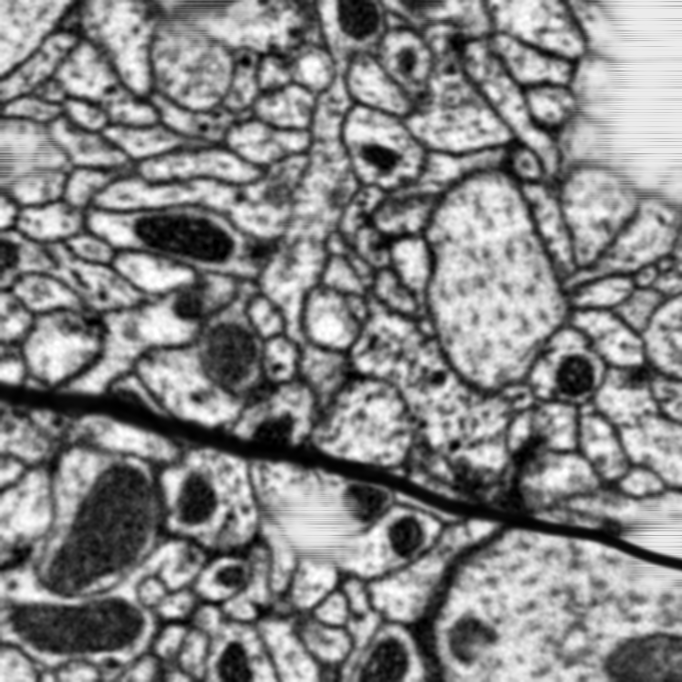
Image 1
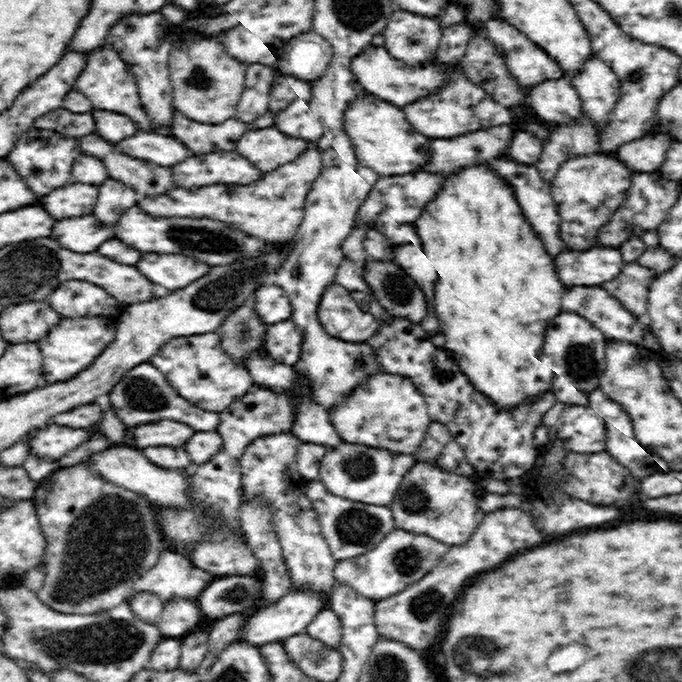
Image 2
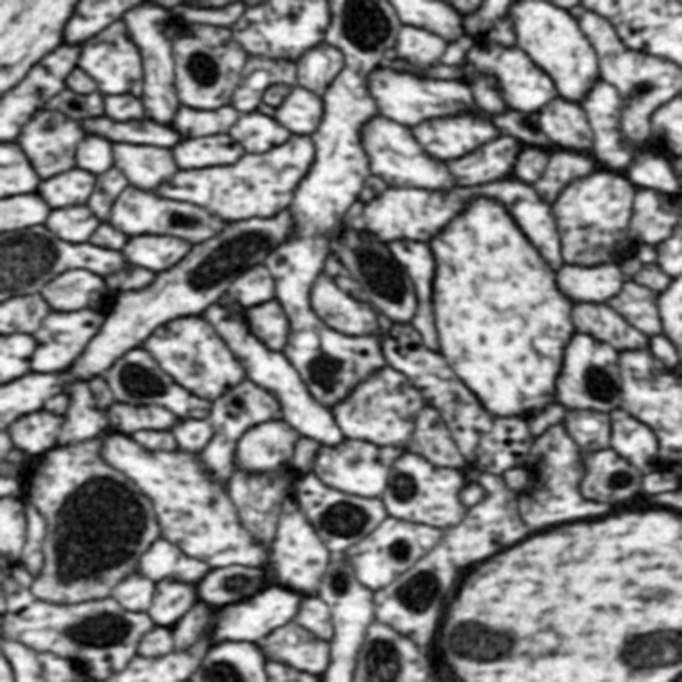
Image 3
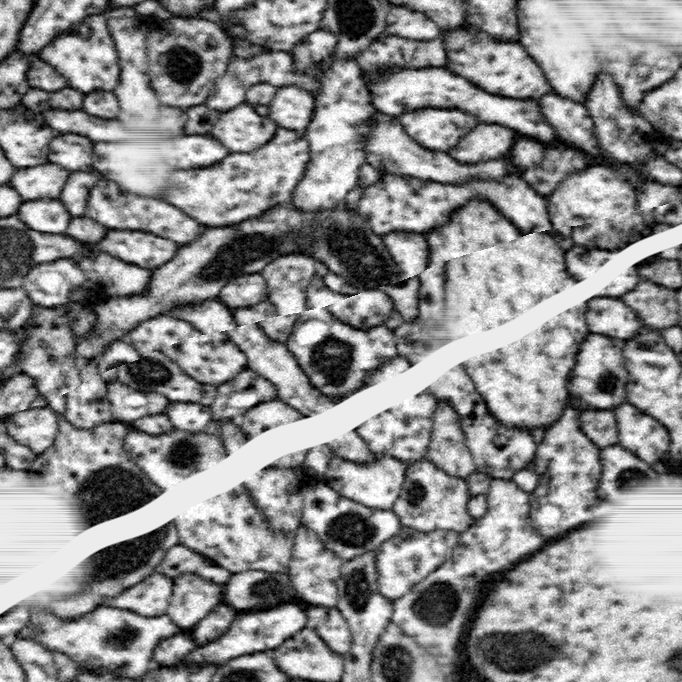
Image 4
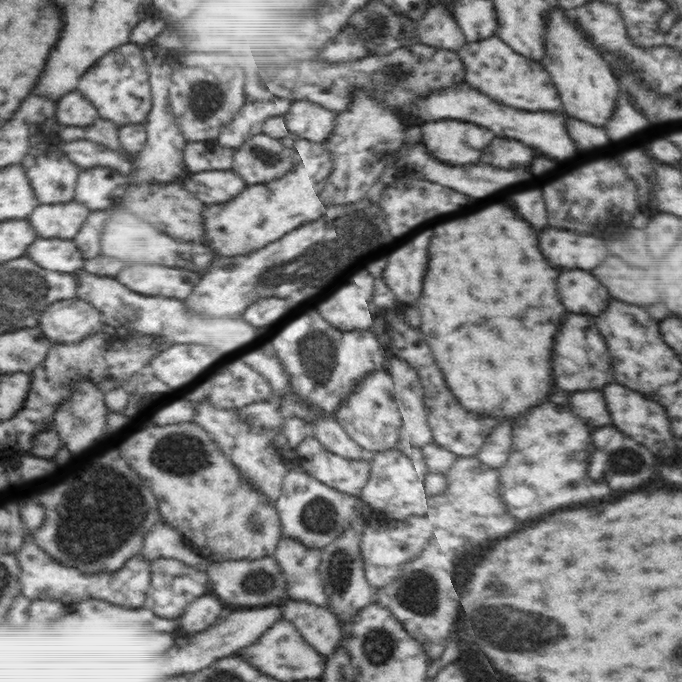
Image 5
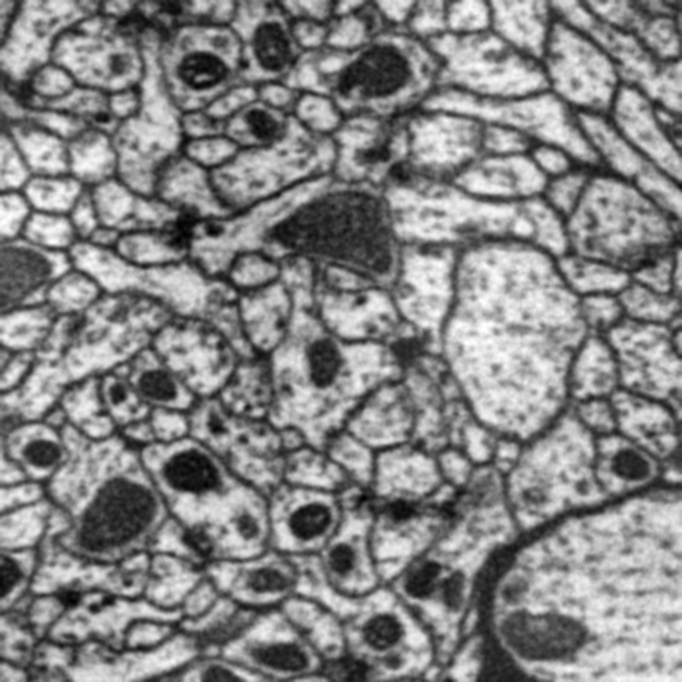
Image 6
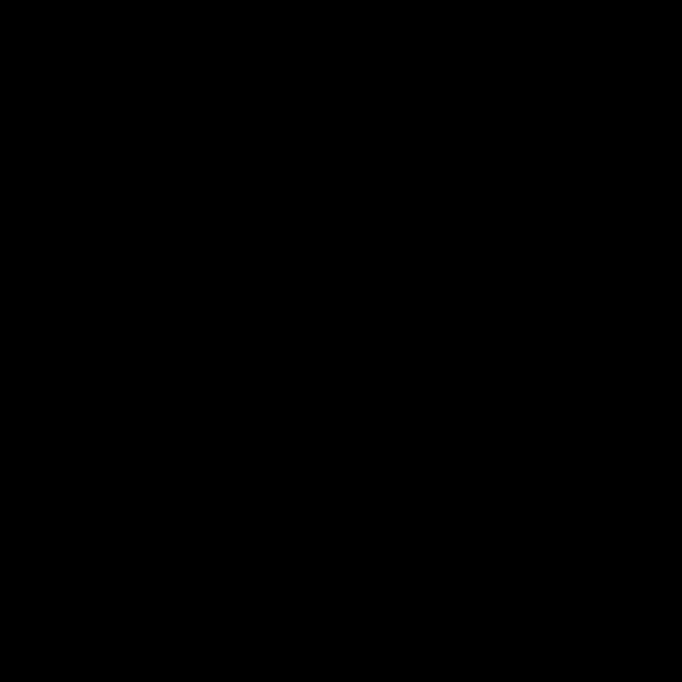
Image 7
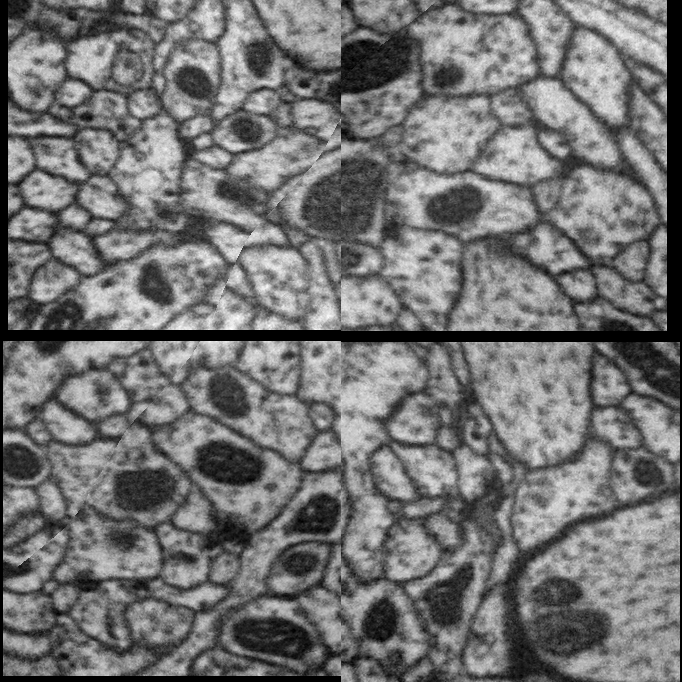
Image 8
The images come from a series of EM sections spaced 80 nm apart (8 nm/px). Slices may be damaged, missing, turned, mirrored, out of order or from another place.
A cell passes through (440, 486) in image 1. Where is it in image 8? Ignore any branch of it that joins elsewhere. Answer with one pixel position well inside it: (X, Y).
(432, 467)

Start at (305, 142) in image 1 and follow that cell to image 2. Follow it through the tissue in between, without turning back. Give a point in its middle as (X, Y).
(268, 149)

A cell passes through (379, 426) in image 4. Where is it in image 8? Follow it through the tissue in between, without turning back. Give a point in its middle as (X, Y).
(417, 423)

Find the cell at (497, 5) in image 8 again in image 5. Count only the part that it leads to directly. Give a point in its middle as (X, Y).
(477, 18)

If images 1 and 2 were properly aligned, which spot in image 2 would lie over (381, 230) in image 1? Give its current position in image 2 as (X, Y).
(386, 234)

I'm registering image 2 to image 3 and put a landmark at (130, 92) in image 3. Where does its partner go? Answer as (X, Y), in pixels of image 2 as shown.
(127, 108)

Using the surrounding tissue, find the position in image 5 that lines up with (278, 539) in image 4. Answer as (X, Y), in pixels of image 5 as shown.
(258, 525)

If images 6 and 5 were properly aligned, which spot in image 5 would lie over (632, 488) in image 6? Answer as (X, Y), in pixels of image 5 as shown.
(633, 485)

